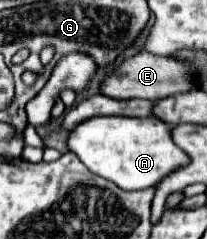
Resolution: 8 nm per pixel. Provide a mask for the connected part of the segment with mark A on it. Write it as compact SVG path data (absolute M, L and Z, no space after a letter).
M96 116L92 120L78 124L70 132L68 148L70 148L70 152L78 154L78 158L86 164L86 168L90 168L94 174L114 182L122 190L142 190L142 188L156 186L158 182L162 182L162 178L172 174L174 170L180 170L182 166L190 164L190 156L184 150L180 150L180 146L176 146L176 142L172 140L172 128L154 116L150 116L150 118Z

